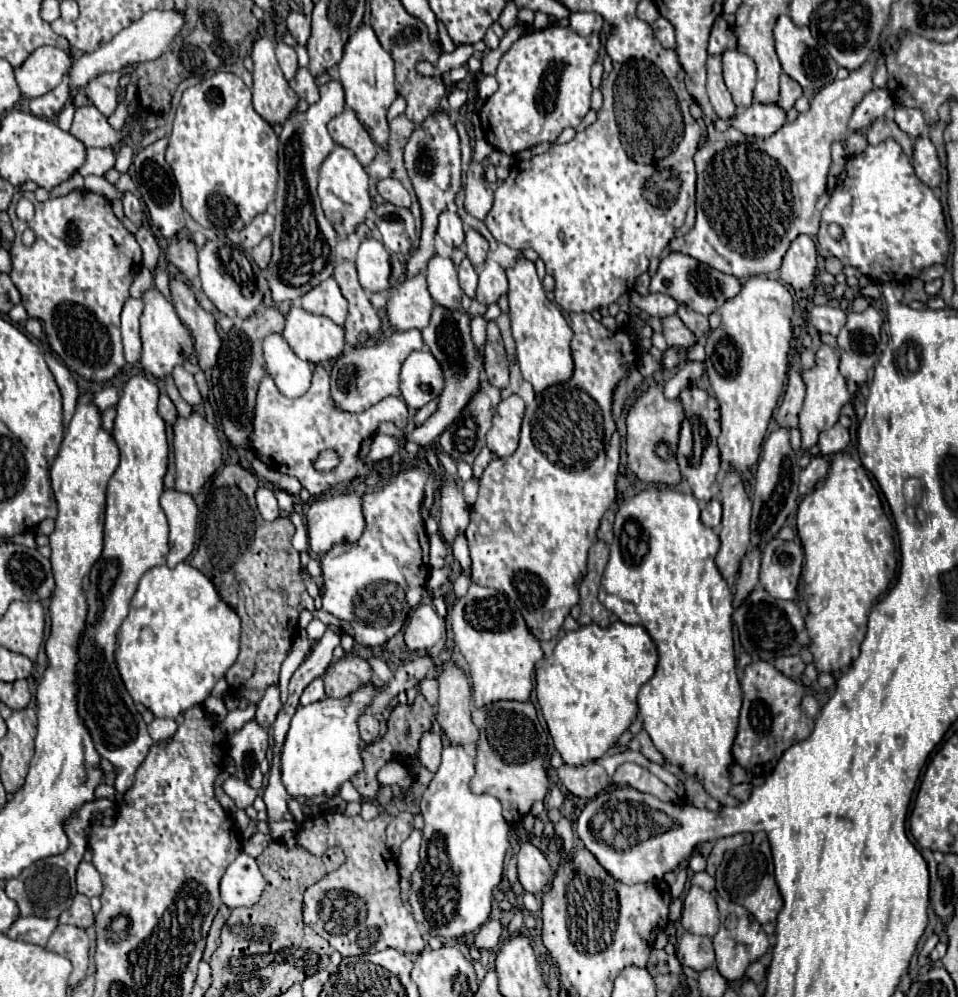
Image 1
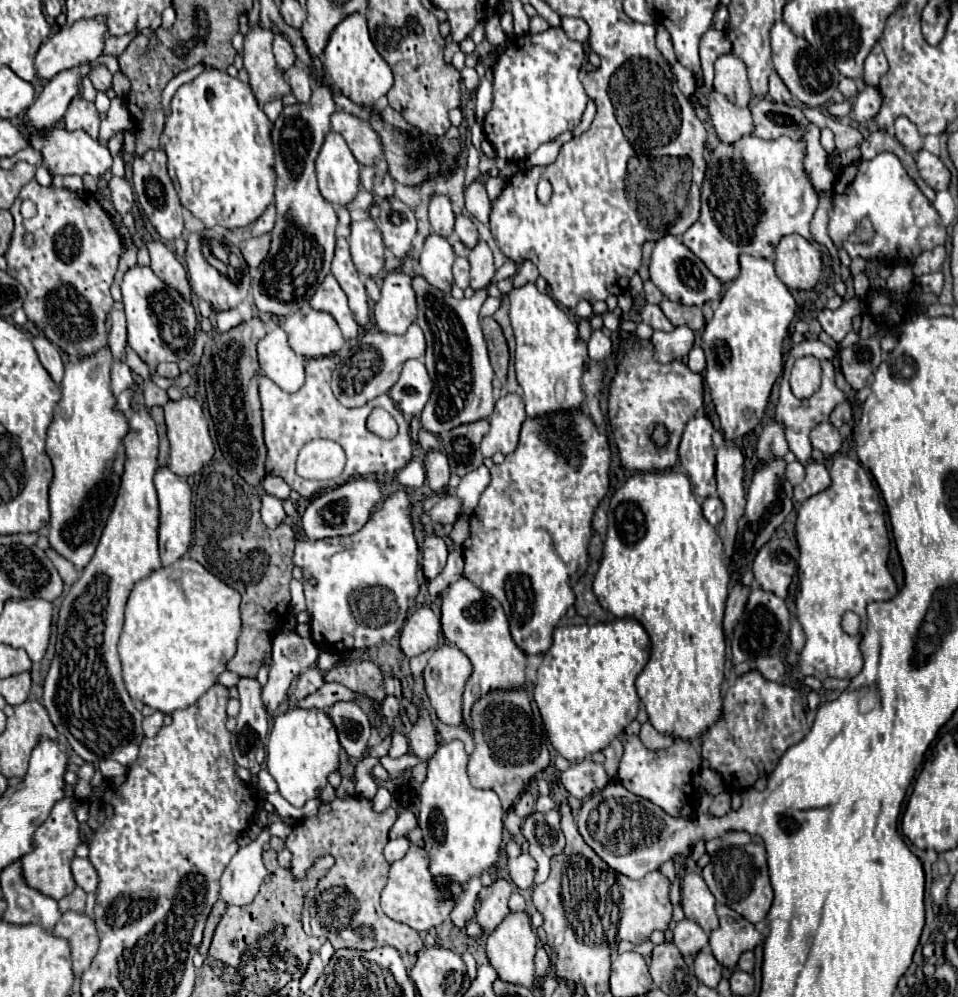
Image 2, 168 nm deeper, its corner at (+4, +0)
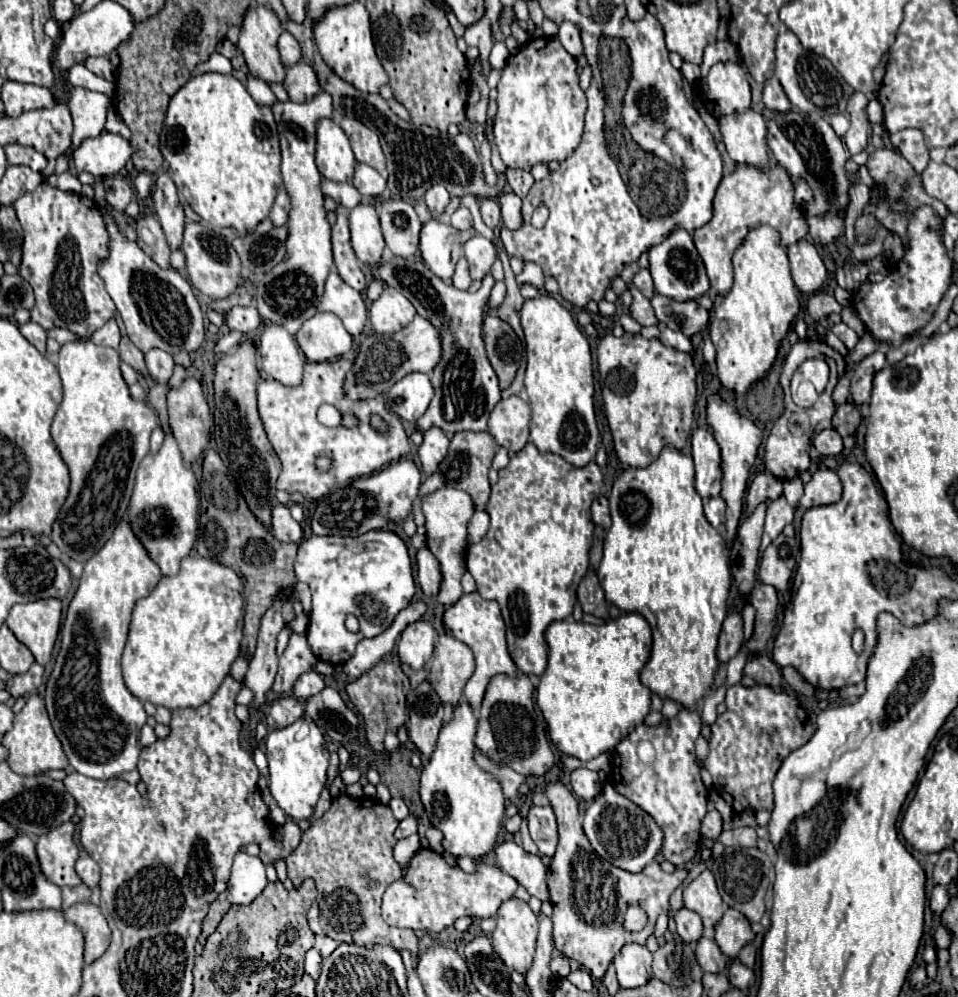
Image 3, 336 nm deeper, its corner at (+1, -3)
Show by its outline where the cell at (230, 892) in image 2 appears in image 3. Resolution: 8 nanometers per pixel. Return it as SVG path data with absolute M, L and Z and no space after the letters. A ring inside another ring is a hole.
M239 851L233 861L231 879L227 887L227 899L235 905L249 905L265 889L265 865L259 857L251 857Z

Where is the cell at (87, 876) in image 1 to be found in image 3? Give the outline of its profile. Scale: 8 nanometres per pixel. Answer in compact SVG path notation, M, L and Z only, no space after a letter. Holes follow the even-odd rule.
M83 855L83 857L77 859L75 871L77 871L77 875L81 877L81 881L83 881L87 887L93 889L93 887L99 883L99 865L97 865L91 857L87 857L87 855Z

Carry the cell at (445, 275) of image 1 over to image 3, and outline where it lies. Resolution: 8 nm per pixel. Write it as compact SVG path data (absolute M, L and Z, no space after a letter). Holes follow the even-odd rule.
M429 219L427 223L423 223L419 249L423 261L437 277L445 281L453 277L455 263L461 255L459 231L453 225L441 219Z

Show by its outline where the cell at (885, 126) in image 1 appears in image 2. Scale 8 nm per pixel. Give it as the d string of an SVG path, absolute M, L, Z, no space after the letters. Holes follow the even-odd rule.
M878 130L878 132L872 132L862 144L860 144L860 152L862 152L862 158L864 160L870 160L874 158L878 152L892 152L900 158L902 166L906 168L906 172L910 174L910 178L922 188L922 192L928 196L928 200L932 202L934 200L934 190L930 186L926 186L920 176L918 176L918 168L914 164L914 156L896 140L896 136L890 136L888 132L884 130Z

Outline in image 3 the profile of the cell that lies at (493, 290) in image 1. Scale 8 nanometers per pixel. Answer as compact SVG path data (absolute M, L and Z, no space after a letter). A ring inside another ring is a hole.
M475 235L469 241L465 241L463 251L469 261L469 271L473 279L483 279L489 273L493 261L497 259L493 243L483 235Z

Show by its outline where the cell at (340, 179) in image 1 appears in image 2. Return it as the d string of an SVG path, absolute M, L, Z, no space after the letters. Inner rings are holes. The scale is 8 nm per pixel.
M330 132L316 158L318 188L324 200L338 206L348 206L360 188L360 164L354 160L346 140Z

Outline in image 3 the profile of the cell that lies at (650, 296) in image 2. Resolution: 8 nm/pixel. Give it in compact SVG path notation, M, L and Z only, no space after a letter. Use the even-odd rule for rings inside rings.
M641 269L639 273L635 273L633 285L635 285L647 299L651 299L653 293L655 293L655 289L653 289L653 279L651 279L651 275L649 275L647 269Z

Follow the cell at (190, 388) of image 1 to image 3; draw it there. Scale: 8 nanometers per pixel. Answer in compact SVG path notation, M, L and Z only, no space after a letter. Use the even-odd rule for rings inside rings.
M149 349L145 353L145 367L157 383L167 383L173 373L173 357L163 349Z

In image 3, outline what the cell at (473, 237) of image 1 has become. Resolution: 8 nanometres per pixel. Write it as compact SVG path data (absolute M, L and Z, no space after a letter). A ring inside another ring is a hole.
M459 205L457 211L451 215L451 225L455 229L459 229L459 231L465 231L465 229L469 229L473 225L471 223L471 213L469 213L469 209L465 205Z

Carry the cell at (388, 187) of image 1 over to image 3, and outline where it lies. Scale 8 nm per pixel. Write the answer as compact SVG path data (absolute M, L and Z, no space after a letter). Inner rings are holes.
M357 163L355 173L353 173L353 185L355 189L365 197L377 197L385 191L387 181L381 177L379 171L375 171L373 167L365 165L365 163Z

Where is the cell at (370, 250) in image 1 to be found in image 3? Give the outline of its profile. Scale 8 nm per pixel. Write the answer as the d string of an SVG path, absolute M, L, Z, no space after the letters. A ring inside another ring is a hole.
M363 201L349 213L351 227L351 245L359 261L365 265L375 265L381 259L385 241L379 227L379 215L373 203Z

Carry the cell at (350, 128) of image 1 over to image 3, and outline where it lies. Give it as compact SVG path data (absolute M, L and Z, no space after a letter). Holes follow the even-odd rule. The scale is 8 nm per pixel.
M343 117L339 125L351 141L351 149L355 153L355 159L359 163L371 165L379 173L385 173L385 155L381 151L381 143L379 143L377 133L371 131L369 127L365 127L361 121L349 119L349 117Z

